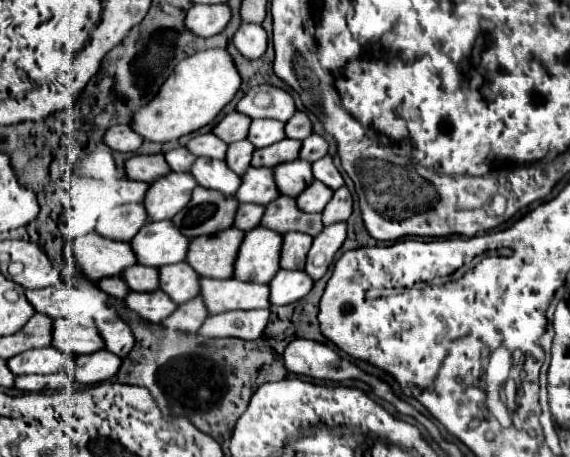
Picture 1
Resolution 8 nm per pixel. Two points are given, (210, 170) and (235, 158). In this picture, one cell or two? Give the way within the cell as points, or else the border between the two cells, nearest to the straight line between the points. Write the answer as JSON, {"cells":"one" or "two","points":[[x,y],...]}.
{"cells":"two","points":[[225,160],[225,164],[228,165],[228,167],[231,169],[231,172],[236,173],[237,176],[241,176]]}

